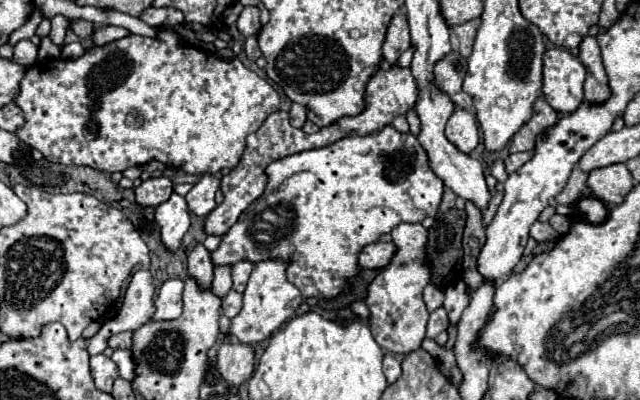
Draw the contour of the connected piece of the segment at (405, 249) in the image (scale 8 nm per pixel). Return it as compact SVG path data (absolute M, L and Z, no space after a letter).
M401 223L391 231L397 251L393 253L389 265L385 265L379 275L369 283L365 305L371 311L369 327L373 339L379 347L395 353L407 355L421 347L425 339L425 329L429 321L429 311L423 301L423 289L431 279L431 263L427 259L427 229L421 223Z

